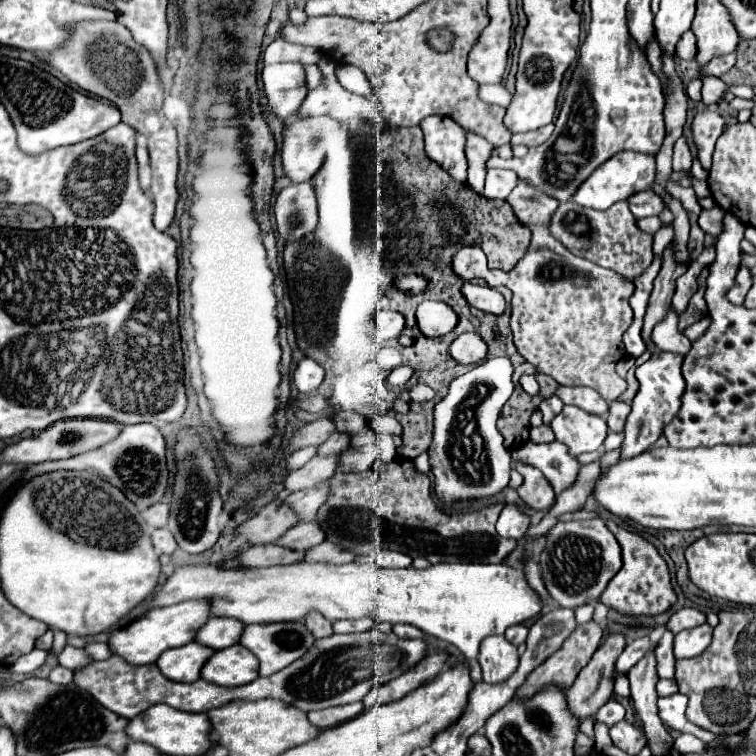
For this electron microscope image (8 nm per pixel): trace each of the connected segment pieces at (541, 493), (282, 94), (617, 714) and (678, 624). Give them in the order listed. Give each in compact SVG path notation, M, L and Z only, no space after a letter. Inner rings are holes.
M515 465L519 473L523 473L523 485L517 489L519 497L527 503L527 507L535 511L547 511L555 505L555 491L551 489L551 483L539 473L539 469L531 465Z
M301 63L265 65L263 87L269 99L271 111L279 119L289 119L293 117L295 111L299 111L299 105L307 95L305 69Z
M609 699L599 711L597 711L597 721L601 721L601 723L605 723L607 727L611 727L611 725L615 725L617 721L621 721L623 717L625 717L625 709L621 707L621 703L617 701L617 699Z
M685 607L685 609L679 609L677 613L673 613L665 627L671 629L673 633L679 633L683 629L691 629L691 627L697 627L703 623L705 623L705 613L701 613L695 607Z

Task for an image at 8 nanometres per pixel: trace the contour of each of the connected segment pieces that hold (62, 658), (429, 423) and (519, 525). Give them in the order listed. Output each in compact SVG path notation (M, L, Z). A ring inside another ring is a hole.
M67 645L61 653L59 653L59 665L67 667L67 669L79 669L93 663L93 659L85 653L85 649L75 649L71 645Z
M409 411L399 417L403 425L403 447L399 447L399 455L405 459L413 459L427 451L433 439L433 411Z
M507 505L501 511L495 529L497 529L499 537L507 537L507 539L519 541L525 535L525 531L529 529L529 517L525 513L521 513L517 505Z

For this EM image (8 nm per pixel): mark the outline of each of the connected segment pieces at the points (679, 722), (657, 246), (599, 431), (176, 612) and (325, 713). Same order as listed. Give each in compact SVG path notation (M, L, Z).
M675 693L671 697L659 697L657 699L657 709L659 709L659 717L665 725L669 725L671 729L679 731L679 733L691 733L695 737L699 737L701 741L713 741L715 735L693 725L687 717L685 717L685 709L687 709L687 697L681 693Z
M667 223L667 225L663 225L657 233L653 233L653 253L655 253L655 255L661 255L663 249L669 245L671 239L673 239L671 223Z
M565 405L563 411L551 421L557 441L569 447L573 457L585 451L597 451L607 437L607 423L599 415L591 415L575 405Z
M183 601L169 607L157 607L151 609L145 617L133 621L131 625L113 631L109 639L109 647L115 655L123 657L131 665L155 663L163 651L191 643L197 631L207 623L209 615L211 615L209 601Z
M351 703L351 705L343 705L343 707L329 707L329 709L321 709L321 711L311 711L309 721L319 729L329 729L329 727L335 727L343 721L357 717L361 711L363 711L361 703Z

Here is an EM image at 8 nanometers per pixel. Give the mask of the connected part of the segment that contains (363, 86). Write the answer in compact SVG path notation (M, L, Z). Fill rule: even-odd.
M339 65L335 71L337 71L335 73L337 81L341 83L343 89L347 89L355 95L371 97L371 83L367 81L367 77L361 69L355 69L353 65Z

